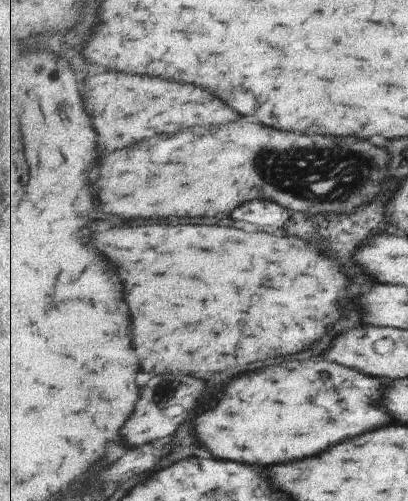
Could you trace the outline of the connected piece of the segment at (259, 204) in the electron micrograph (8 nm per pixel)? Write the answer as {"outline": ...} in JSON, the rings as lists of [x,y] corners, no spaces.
{"outline":[[[256,200],[256,202],[246,202],[244,206],[238,206],[232,212],[232,218],[238,222],[256,224],[266,230],[278,230],[292,218],[292,214],[288,208],[272,200]]]}

